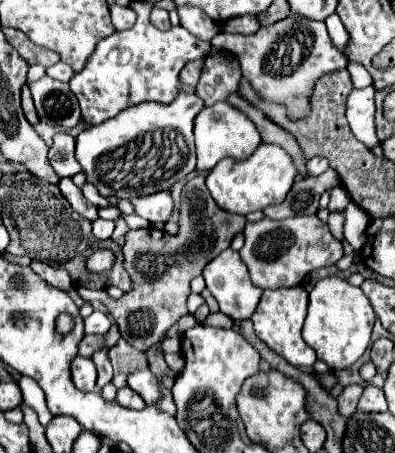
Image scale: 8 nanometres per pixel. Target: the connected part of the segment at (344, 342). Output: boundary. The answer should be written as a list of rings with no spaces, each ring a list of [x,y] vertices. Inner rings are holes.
[[[325,277],[309,293],[309,313],[303,325],[303,339],[315,349],[317,359],[329,365],[329,369],[339,371],[359,361],[371,341],[373,325],[375,311],[361,287],[353,287],[339,277]]]

